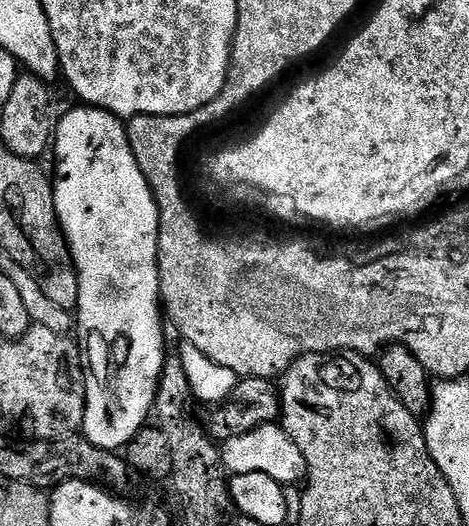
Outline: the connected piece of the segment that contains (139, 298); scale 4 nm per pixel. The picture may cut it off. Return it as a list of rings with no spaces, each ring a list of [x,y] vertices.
[[[78,104],[75,110],[68,111],[59,122],[57,119],[56,129],[52,134],[53,154],[55,160],[58,161],[58,171],[53,171],[52,174],[54,207],[58,213],[58,224],[70,246],[70,254],[74,257],[74,267],[78,269],[80,296],[76,311],[76,338],[80,343],[80,350],[84,355],[84,366],[89,374],[86,379],[86,415],[82,421],[81,433],[89,442],[96,444],[96,448],[118,452],[125,448],[128,440],[132,440],[132,436],[136,436],[136,432],[140,432],[142,426],[147,425],[154,409],[154,397],[158,391],[162,365],[168,356],[168,352],[165,352],[166,334],[162,331],[164,307],[162,305],[162,289],[160,288],[160,272],[158,271],[158,233],[160,232],[158,205],[152,196],[152,190],[148,188],[148,182],[144,180],[144,174],[140,172],[140,166],[136,164],[136,158],[132,156],[132,148],[126,135],[126,122],[114,114],[108,113],[107,110],[101,110],[98,106]]]

